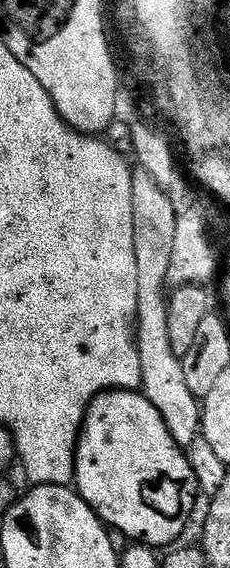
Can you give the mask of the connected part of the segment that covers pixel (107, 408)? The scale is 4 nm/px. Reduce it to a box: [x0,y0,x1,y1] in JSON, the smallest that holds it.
[74,390,200,550]

